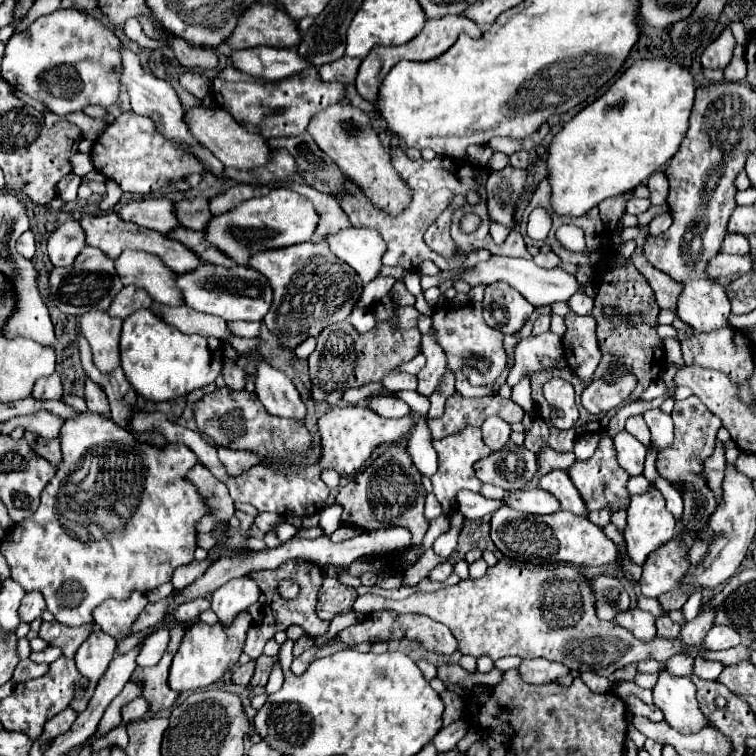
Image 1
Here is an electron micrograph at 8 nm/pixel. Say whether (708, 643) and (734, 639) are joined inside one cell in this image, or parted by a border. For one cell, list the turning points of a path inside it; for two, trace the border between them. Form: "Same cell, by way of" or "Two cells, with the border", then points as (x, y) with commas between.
Same cell, by way of (721, 638)

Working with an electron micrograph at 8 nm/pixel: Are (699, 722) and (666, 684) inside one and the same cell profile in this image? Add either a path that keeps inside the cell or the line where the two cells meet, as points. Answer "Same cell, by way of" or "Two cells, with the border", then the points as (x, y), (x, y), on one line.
Same cell, by way of (676, 689)

